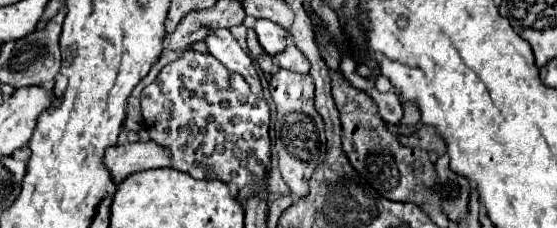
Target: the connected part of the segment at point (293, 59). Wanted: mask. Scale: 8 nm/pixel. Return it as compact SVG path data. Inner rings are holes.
M289 45L275 59L277 59L279 67L285 67L289 71L297 71L297 73L307 73L309 71L309 61L305 59L305 55L295 45Z

